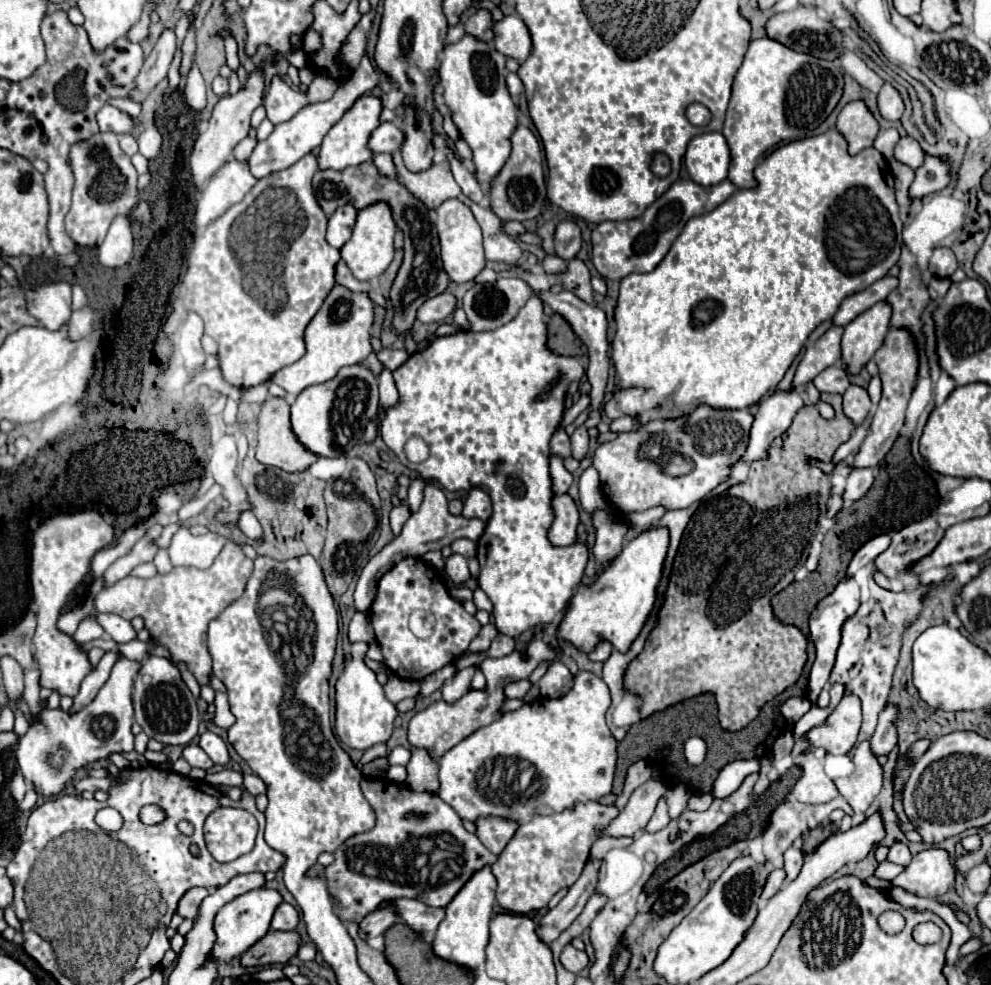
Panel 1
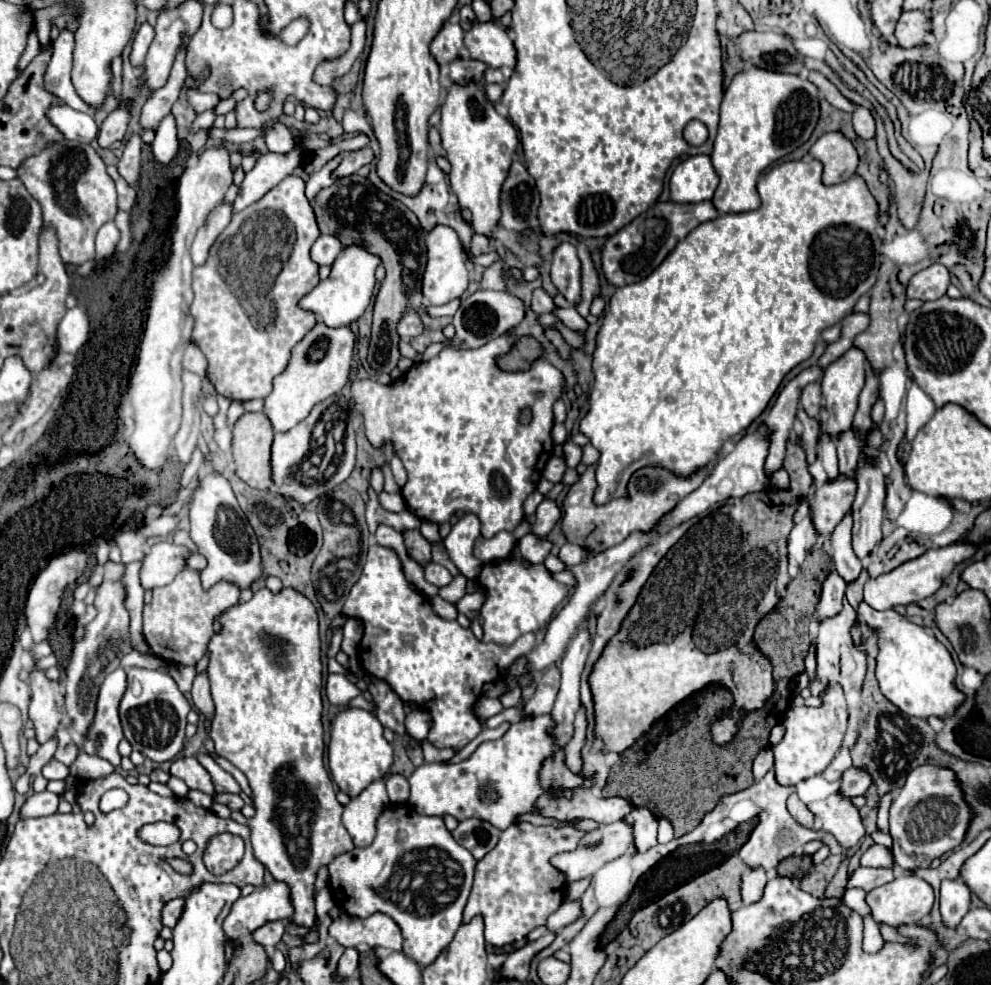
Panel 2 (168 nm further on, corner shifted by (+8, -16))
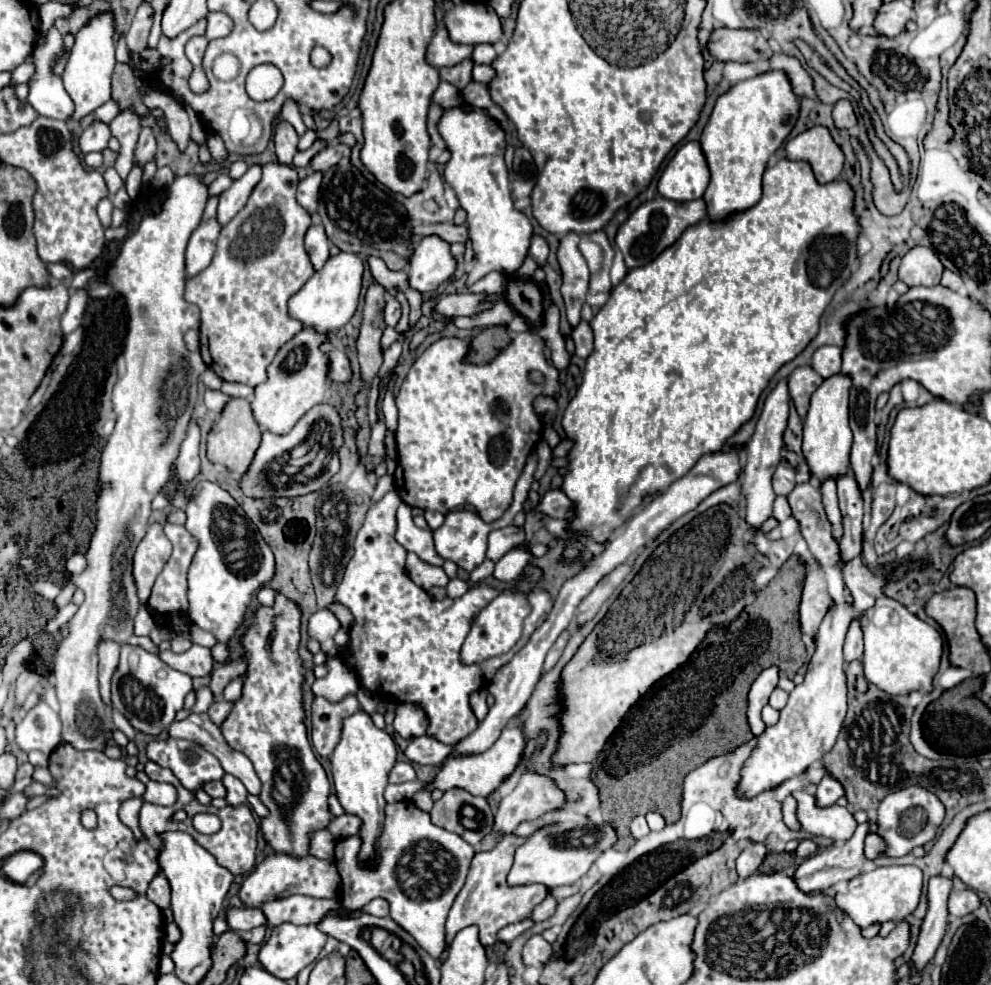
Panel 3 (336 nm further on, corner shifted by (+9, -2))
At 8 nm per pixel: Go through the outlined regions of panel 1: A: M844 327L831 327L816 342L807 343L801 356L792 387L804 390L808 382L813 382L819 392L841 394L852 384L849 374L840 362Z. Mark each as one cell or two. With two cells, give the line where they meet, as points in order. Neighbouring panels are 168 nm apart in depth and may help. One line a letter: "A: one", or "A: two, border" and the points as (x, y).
A: two, border (839, 364), (828, 365), (812, 381)

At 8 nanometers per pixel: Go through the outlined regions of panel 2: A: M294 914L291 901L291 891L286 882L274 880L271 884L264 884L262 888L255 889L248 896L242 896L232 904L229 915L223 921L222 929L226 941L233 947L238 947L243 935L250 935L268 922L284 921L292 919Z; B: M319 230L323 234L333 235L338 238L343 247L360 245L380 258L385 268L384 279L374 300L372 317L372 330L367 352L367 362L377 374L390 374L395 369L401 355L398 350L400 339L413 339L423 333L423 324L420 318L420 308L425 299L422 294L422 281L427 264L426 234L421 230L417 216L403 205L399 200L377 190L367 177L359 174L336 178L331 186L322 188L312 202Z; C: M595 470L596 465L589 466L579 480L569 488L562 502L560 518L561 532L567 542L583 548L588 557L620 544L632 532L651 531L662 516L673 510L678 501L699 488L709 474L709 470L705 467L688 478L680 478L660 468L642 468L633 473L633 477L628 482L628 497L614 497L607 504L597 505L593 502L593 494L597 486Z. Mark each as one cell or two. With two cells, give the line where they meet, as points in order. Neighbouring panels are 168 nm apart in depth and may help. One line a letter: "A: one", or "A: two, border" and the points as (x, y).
A: one
B: two, border (419, 312), (417, 310), (407, 311), (398, 320), (395, 329), (400, 338)
C: one

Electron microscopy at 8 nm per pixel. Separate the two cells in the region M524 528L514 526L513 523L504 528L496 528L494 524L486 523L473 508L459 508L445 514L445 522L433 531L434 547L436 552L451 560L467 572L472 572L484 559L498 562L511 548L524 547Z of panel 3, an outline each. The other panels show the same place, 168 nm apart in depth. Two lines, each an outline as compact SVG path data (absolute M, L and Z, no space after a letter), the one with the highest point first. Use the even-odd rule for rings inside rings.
M473 508L448 511L445 514L445 522L433 531L434 547L444 560L451 560L470 573L484 562L488 536L494 529L496 529L494 524L484 522Z
M513 523L492 530L488 536L486 559L496 563L511 548L524 547L524 532L523 527L514 526Z

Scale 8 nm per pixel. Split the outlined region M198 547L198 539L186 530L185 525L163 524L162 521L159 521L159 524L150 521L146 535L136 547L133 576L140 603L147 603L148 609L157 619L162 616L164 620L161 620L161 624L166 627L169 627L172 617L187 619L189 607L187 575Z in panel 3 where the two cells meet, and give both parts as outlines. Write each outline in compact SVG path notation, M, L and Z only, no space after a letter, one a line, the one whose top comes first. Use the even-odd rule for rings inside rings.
M150 521L133 559L133 576L140 603L147 603L156 577L162 572L173 552L173 546L163 530L163 522Z
M166 523L163 525L163 530L173 546L173 552L162 572L156 577L156 583L154 583L150 597L147 600L147 607L157 619L162 616L164 620L161 620L161 624L169 627L172 617L187 619L189 607L187 575L194 553L198 551L199 542L196 537L186 530L185 525Z

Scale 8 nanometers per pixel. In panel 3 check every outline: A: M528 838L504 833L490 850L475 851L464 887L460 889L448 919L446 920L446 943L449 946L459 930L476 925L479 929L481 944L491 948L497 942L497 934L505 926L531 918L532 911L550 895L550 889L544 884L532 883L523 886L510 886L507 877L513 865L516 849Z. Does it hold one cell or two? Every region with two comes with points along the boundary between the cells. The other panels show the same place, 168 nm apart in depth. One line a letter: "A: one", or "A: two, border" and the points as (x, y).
A: one

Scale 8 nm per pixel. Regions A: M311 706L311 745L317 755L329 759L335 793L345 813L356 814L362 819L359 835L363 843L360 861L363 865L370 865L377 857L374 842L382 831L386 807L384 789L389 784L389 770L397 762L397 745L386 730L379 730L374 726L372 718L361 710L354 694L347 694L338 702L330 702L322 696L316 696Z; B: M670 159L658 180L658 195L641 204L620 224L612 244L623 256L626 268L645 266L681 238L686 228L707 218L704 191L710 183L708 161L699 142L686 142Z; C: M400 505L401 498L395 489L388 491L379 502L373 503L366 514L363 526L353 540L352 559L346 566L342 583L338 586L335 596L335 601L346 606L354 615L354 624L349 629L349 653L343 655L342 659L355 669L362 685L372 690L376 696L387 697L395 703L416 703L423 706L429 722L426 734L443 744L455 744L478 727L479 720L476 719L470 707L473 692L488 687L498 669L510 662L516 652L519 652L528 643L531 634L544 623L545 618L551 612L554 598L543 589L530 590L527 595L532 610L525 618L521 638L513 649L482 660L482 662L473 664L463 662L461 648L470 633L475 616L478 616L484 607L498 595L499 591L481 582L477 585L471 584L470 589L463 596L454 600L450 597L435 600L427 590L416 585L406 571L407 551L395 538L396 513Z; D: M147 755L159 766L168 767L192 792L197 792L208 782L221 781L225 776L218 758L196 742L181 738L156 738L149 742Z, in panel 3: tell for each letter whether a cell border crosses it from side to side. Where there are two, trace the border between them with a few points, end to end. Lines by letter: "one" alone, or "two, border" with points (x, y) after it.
A: two, border (360, 709), (358, 708), (348, 714), (340, 722), (339, 739), (328, 758)
B: two, border (658, 194), (677, 201), (702, 197)
C: one
D: one

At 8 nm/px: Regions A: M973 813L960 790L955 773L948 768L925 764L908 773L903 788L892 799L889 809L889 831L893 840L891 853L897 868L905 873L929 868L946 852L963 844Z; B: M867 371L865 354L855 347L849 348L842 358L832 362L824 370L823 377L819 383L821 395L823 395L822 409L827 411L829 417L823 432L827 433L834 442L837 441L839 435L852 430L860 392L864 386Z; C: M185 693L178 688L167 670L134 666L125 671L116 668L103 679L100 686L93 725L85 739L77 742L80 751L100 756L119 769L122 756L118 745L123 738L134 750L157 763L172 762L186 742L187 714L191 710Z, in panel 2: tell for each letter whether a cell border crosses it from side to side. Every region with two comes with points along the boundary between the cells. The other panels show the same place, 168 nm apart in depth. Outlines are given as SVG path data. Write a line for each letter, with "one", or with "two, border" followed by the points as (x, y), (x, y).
A: one
B: one
C: two, border (126, 671), (125, 689), (120, 697), (117, 710), (124, 737)

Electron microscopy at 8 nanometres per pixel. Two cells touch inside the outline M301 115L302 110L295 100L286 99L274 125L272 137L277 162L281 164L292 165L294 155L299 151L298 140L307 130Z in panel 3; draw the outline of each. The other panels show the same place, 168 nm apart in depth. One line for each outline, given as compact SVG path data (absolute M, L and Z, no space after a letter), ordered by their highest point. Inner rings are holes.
M288 98L279 112L278 119L284 119L287 122L290 122L290 124L292 124L292 126L294 126L296 129L296 133L298 133L300 136L303 136L307 128L304 125L301 115L302 110L300 109L299 105L297 105L295 100Z
M278 119L273 128L273 141L276 151L277 162L292 165L294 155L298 150L298 140L301 136L290 122Z

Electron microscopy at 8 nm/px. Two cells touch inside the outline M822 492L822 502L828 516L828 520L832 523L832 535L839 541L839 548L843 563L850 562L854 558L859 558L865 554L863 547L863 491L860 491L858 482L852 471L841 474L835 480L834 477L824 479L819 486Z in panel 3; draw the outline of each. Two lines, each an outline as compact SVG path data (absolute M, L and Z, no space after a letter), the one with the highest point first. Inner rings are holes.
M852 471L837 477L837 498L842 516L843 533L839 548L843 563L850 562L865 554L863 547L863 491Z
M834 477L824 479L819 486L822 492L822 502L828 516L828 520L832 523L832 535L837 541L842 538L842 516L839 509L839 500L837 498L837 481Z

